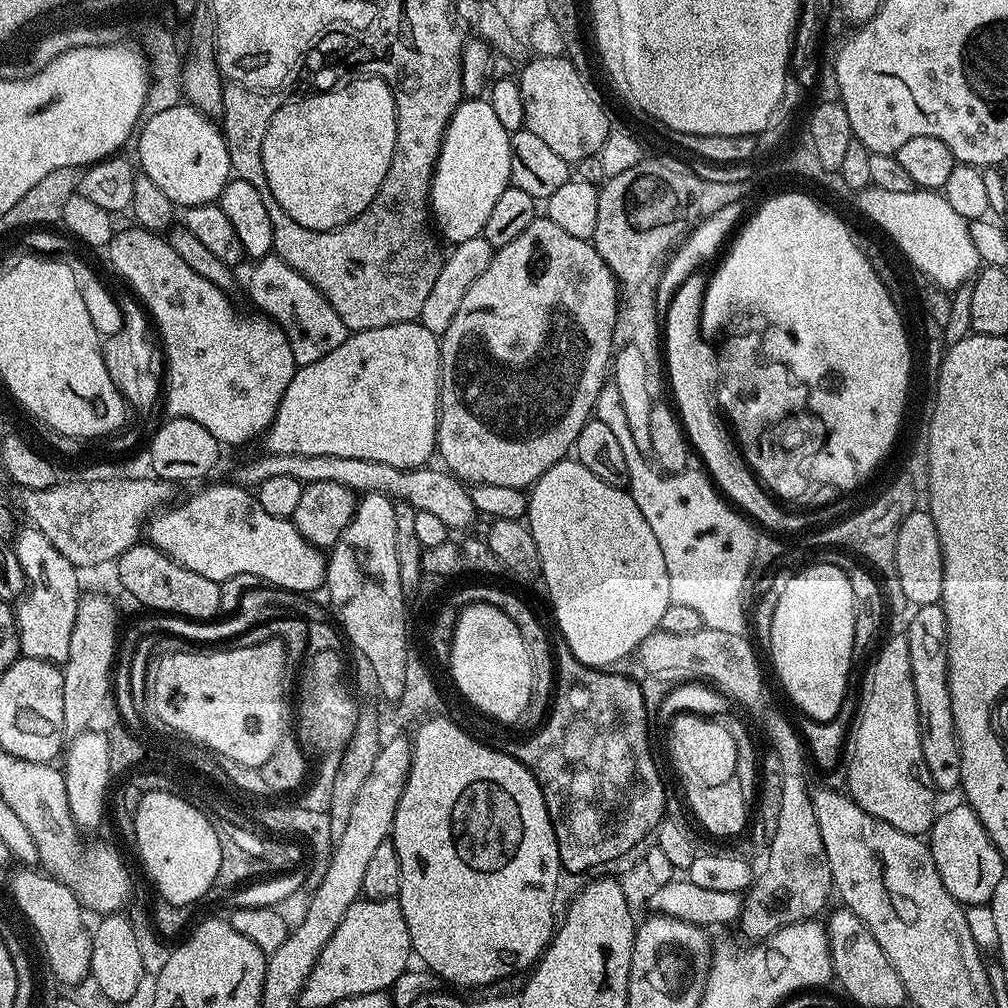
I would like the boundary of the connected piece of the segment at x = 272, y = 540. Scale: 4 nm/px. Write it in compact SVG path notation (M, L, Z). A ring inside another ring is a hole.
M235 482L227 483L200 488L185 504L173 503L153 515L146 528L147 539L170 559L217 582L232 575L252 574L257 581L273 589L286 588L290 592L309 594L323 589L325 553L307 540L291 519L262 510L249 489Z

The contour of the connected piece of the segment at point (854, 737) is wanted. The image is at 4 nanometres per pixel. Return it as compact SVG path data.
M907 635L892 636L880 648L876 661L868 668L864 676L864 685L860 688L860 705L856 708L856 717L850 720L846 737L846 751L842 757L843 763L848 763L847 795L866 814L875 820L886 822L900 830L903 834L923 837L932 831L932 823L938 815L936 808L935 787L921 774L927 773L928 767L922 754L920 741L920 721L922 709L918 706L918 698L914 690L914 678L910 670L910 646Z

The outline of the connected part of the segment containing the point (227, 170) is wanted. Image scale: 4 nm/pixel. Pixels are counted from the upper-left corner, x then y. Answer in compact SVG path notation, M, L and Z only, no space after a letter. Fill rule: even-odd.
M187 102L149 115L139 129L140 164L148 176L170 198L173 205L189 208L195 204L219 201L232 172L224 133L211 119ZM148 120L148 121L147 121ZM144 128L144 129L143 129Z

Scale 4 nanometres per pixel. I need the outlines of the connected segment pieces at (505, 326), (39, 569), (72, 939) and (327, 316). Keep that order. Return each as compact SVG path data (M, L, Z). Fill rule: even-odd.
M537 218L506 246L495 249L490 266L482 270L479 278L472 283L470 290L462 294L462 302L446 330L439 337L440 341L440 417L436 427L436 452L441 456L443 467L451 472L457 480L474 484L493 484L494 486L510 486L527 489L536 483L552 460L555 464L565 459L560 448L512 448L512 444L504 444L504 440L496 440L496 436L488 436L464 408L460 408L460 400L456 400L456 392L452 392L452 356L456 356L456 344L460 344L460 336L468 336L468 332L480 332L488 344L492 344L492 352L500 356L500 360L528 360L536 348L540 348L540 340L544 340L544 328L548 328L548 308L552 304L568 304L588 328L596 328L592 320L617 320L618 317L618 285L606 262L595 252L595 246L582 238L574 238L574 234L566 234L558 222L547 218Z
M25 526L19 532L20 529L15 533L14 547L26 581L18 600L20 605L17 603L14 608L20 651L23 655L60 666L70 654L70 634L74 632L74 618L78 614L82 595L81 573L37 528Z
M20 866L20 869L12 876L12 896L16 899L16 904L20 907L20 912L32 923L32 928L36 931L36 936L40 939L40 944L44 947L44 960L48 963L48 968L64 984L80 984L87 981L90 976L90 954L92 953L92 934L90 924L84 921L86 917L85 909L80 907L78 898L54 876L45 874L43 871L31 872L28 866Z
M269 254L255 261L252 273L248 276L248 292L256 304L265 308L263 311L286 334L290 350L297 365L309 364L336 348L346 335L342 318L330 306L330 302L298 270L286 266L279 256Z

